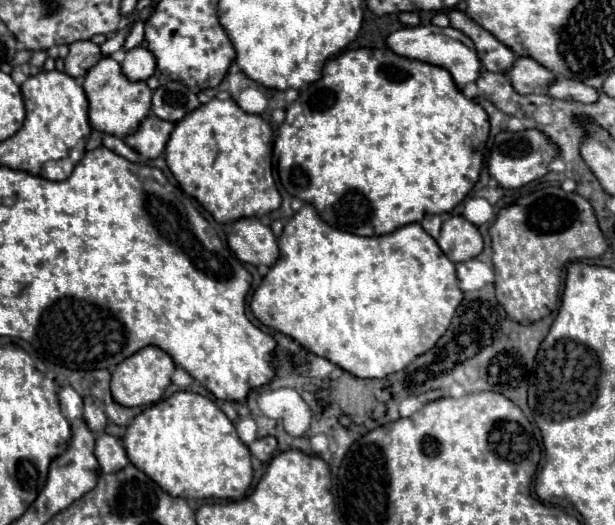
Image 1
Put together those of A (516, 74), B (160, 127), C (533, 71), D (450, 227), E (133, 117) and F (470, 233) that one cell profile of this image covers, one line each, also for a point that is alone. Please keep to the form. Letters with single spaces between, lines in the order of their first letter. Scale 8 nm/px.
A C
B
D F
E

